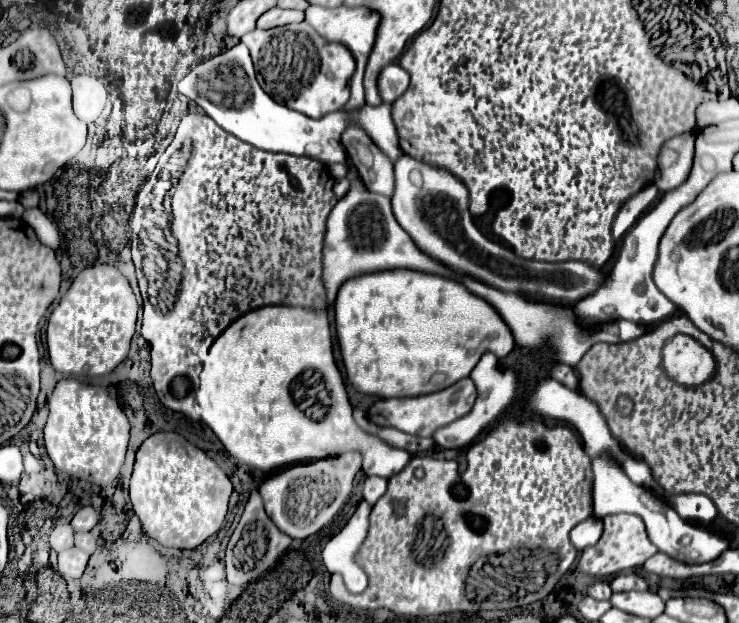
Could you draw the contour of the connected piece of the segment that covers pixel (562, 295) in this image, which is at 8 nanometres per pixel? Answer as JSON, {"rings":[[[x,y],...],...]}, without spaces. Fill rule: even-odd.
{"rings":[[[402,154],[394,162],[394,194],[392,194],[392,210],[398,224],[412,236],[412,240],[422,248],[422,252],[430,252],[442,264],[450,264],[454,272],[466,272],[466,276],[478,276],[478,280],[518,294],[536,294],[538,298],[574,304],[580,298],[590,296],[602,286],[606,276],[584,262],[534,262],[516,256],[512,250],[488,240],[474,226],[470,216],[470,190],[468,186],[448,172],[446,168],[426,164],[408,154]]]}

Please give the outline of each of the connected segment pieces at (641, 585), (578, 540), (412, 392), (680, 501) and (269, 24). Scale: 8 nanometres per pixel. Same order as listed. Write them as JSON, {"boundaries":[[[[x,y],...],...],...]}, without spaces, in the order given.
{"boundaries":[[[[620,574],[610,582],[614,592],[628,592],[628,590],[648,590],[648,584],[638,574]]],[[[596,516],[586,518],[570,532],[570,540],[578,550],[594,546],[600,540],[600,536],[602,536],[602,520]]],[[[384,270],[358,278],[350,278],[338,292],[336,304],[336,336],[346,366],[348,380],[362,394],[380,398],[420,396],[454,384],[470,376],[482,354],[494,352],[506,358],[516,342],[512,330],[502,320],[498,310],[486,300],[466,292],[464,284],[414,270]]],[[[668,494],[668,504],[684,518],[694,522],[712,522],[718,514],[706,494]]],[[[272,8],[268,12],[264,12],[258,18],[258,28],[268,30],[268,28],[276,28],[276,26],[286,26],[292,22],[302,22],[304,20],[304,12],[300,10],[282,10],[282,8]]]]}

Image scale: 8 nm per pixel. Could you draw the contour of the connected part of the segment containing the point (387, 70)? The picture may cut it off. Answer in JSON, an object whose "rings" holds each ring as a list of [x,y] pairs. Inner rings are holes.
{"rings":[[[392,62],[384,66],[378,76],[378,94],[382,102],[392,104],[396,98],[400,98],[406,92],[408,82],[410,82],[410,76],[404,68],[400,68],[400,64]]]}

